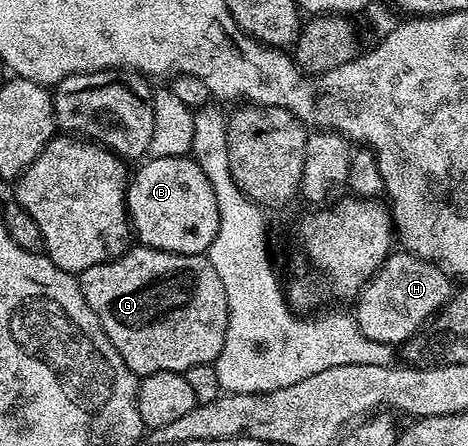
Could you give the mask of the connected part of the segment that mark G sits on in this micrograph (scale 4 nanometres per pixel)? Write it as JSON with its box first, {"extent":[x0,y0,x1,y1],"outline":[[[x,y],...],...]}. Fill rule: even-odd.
{"extent":[81,244,228,376],"outline":[[[141,244],[135,245],[135,247],[135,250],[128,251],[129,249],[127,249],[125,252],[119,253],[117,258],[96,264],[81,274],[82,295],[84,300],[88,300],[88,308],[92,308],[92,312],[96,312],[108,340],[112,340],[112,344],[116,348],[116,352],[120,352],[124,364],[136,376],[145,376],[156,372],[181,374],[191,372],[190,370],[196,369],[197,366],[207,365],[206,367],[209,367],[220,356],[221,348],[224,347],[225,332],[228,331],[228,302],[225,299],[224,285],[221,284],[220,278],[216,274],[216,268],[212,266],[206,254],[177,254],[176,252],[153,250]]]}

